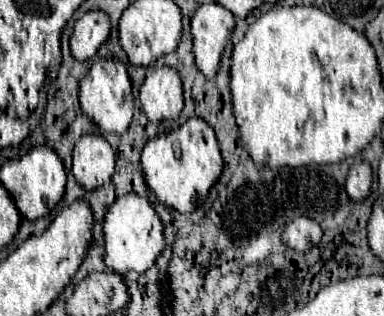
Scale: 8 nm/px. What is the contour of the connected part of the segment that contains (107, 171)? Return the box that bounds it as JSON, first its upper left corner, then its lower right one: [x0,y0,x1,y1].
[72,134,116,190]

